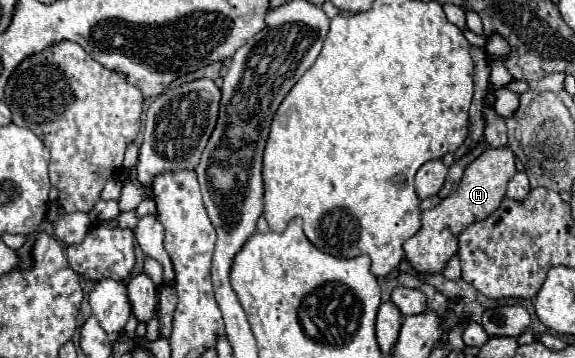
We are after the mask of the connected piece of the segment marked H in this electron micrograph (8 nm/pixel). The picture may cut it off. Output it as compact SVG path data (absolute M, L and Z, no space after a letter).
M486 148L466 170L454 194L444 198L436 208L422 212L422 228L404 244L406 262L420 274L440 274L448 260L458 254L460 232L470 224L488 218L506 196L506 184L514 176L514 154L506 148Z

